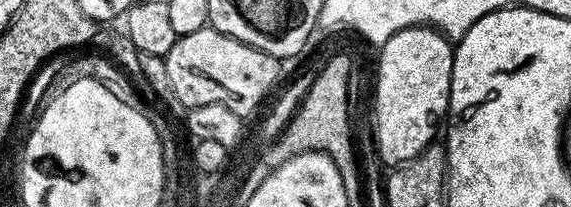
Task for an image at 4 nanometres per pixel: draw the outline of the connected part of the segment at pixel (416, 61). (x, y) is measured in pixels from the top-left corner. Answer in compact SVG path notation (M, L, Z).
M414 26L413 28L405 28L398 30L393 36L389 36L389 40L382 43L379 54L379 75L375 78L375 146L379 149L379 158L387 165L387 168L402 166L403 163L413 160L413 156L417 156L425 147L432 145L436 141L435 129L440 129L441 123L444 121L447 105L449 104L449 96L451 95L451 73L453 72L453 60L455 52L452 43L440 34L439 31L431 29L429 26Z

